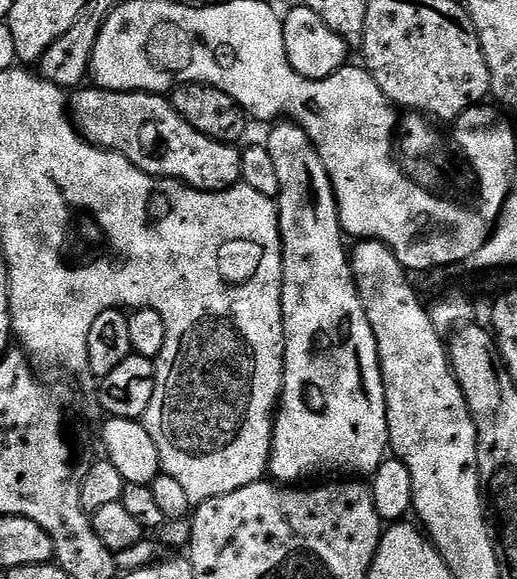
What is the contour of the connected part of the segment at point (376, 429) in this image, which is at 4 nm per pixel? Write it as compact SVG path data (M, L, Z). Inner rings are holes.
M278 121L271 127L274 128L264 138L264 146L272 156L280 177L276 206L282 243L281 305L285 369L282 374L282 396L275 412L268 471L282 485L297 484L305 480L302 479L305 475L322 471L352 471L370 475L382 464L389 446L386 394L375 334L359 299L349 252L344 247L345 238L339 225L334 186L328 177L328 169L324 169L324 161L320 161L320 153L316 153L308 133L304 133L300 124Z

